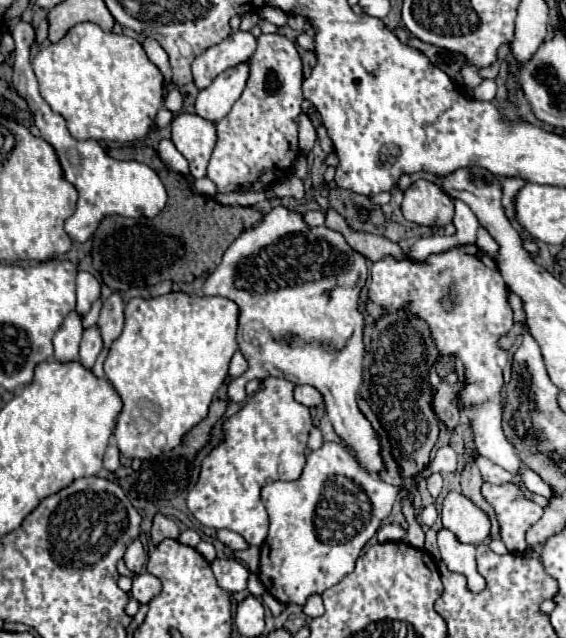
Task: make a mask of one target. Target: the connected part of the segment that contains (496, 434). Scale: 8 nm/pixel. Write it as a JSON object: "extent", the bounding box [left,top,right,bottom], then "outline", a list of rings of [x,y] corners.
{"extent":[369,244,521,474],"outline":[[[473,244],[431,256],[427,262],[383,258],[371,266],[369,298],[389,312],[409,308],[419,314],[429,322],[439,350],[463,360],[467,380],[457,404],[473,422],[479,454],[507,472],[517,474],[521,462],[503,436],[499,402],[503,368],[509,360],[499,340],[513,328],[513,310],[507,302],[507,286],[495,260]]]}

